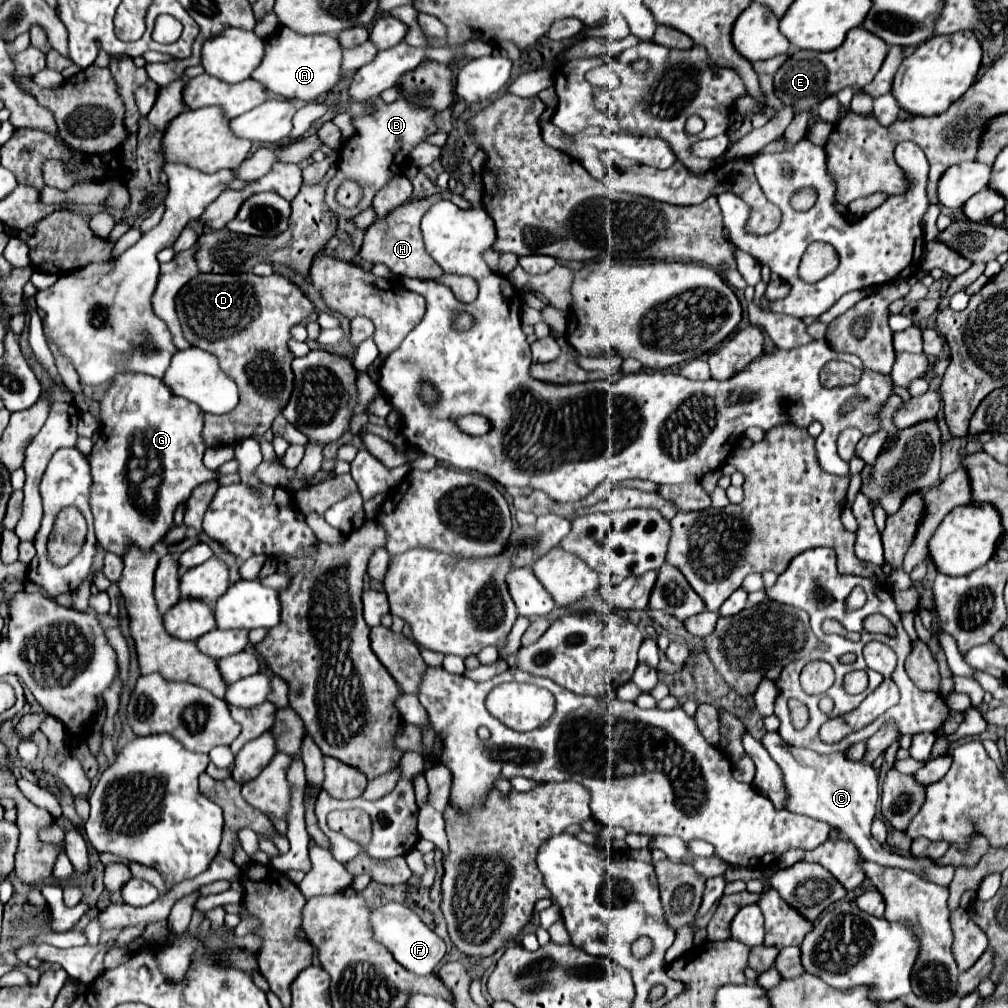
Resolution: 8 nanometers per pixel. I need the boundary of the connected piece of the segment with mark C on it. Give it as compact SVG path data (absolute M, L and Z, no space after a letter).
M765 733L761 739L763 747L769 751L773 761L781 767L783 777L785 777L785 787L789 791L789 801L787 809L795 813L803 813L815 819L821 819L829 823L831 827L837 827L847 841L851 841L863 859L875 861L885 867L901 867L917 877L945 885L953 881L955 875L955 865L939 865L929 857L915 857L915 855L897 855L883 847L879 841L873 839L869 833L869 823L873 823L875 817L875 805L879 797L879 787L877 787L877 773L871 763L867 761L851 761L845 757L845 751L841 753L831 753L831 755L819 755L807 747L795 747L789 745L781 739L779 733Z

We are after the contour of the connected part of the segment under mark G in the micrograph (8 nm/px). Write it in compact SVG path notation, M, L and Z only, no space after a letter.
M115 377L115 383L111 383L109 391L101 399L101 437L89 455L93 465L95 533L97 543L107 553L123 557L131 547L137 547L143 553L151 553L153 545L163 541L163 537L173 527L173 513L177 505L187 501L197 485L217 479L215 471L203 465L203 453L207 449L201 435L203 417L205 413L195 403L173 395L171 389L157 377Z

